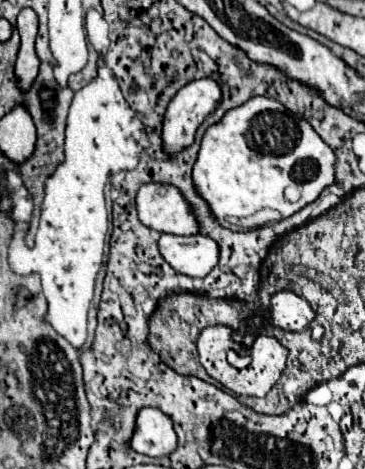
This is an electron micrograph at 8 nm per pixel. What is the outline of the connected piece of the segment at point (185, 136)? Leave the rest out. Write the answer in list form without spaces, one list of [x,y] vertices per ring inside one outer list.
[[[205,77],[205,79],[197,79],[187,83],[169,103],[167,107],[167,119],[163,121],[163,143],[165,143],[165,151],[167,153],[177,153],[185,147],[189,147],[193,143],[195,131],[199,129],[199,125],[217,109],[217,105],[221,103],[221,87],[217,85],[217,81]]]

